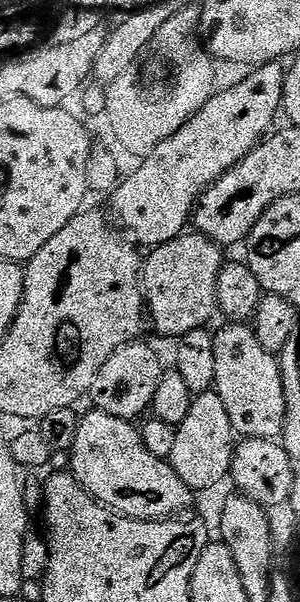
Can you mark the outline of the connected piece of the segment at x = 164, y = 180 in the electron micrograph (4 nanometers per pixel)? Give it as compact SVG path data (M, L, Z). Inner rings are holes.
M282 63L256 67L240 84L216 91L209 102L188 124L157 146L153 154L131 177L124 179L110 193L111 208L115 216L136 236L140 245L158 248L170 240L184 235L183 228L192 223L195 206L222 176L235 166L272 131L275 115L283 107Z

